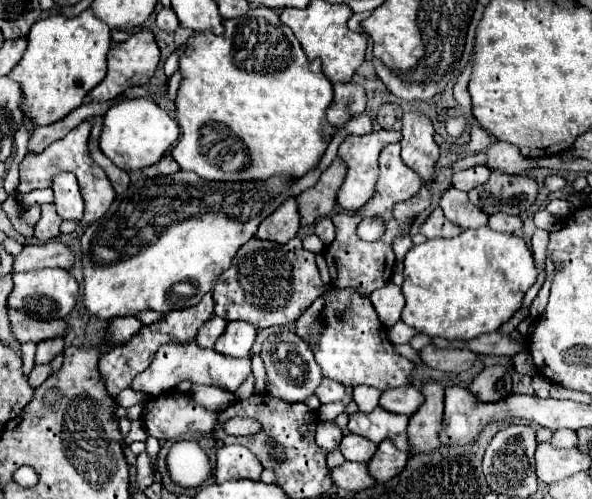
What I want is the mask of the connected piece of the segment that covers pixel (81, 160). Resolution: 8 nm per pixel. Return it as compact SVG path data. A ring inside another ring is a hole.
M85 121L79 127L75 127L73 131L69 131L63 139L51 143L45 151L41 151L41 153L29 151L25 155L25 159L21 161L21 171L19 171L21 181L19 181L19 187L17 187L21 193L27 193L27 191L33 191L33 189L39 189L39 187L51 187L51 179L57 171L73 171L77 181L79 181L79 189L81 189L81 195L83 195L83 201L85 201L85 213L83 213L83 223L81 225L91 225L93 221L97 221L109 209L109 205L115 199L115 191L113 191L109 179L103 177L101 169L95 169L95 163L89 157L89 149L87 149L89 133L91 133L91 123Z

